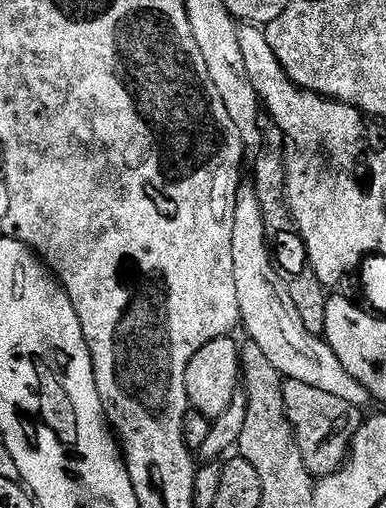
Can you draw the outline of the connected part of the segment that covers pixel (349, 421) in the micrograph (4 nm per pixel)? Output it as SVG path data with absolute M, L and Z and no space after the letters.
M285 380L282 393L284 409L300 445L304 465L315 477L336 473L345 463L352 441L362 428L363 412L341 397L332 397L332 393L324 393L312 385L304 385L301 381Z

